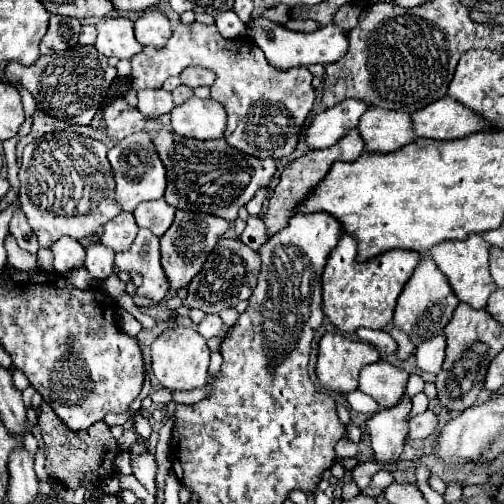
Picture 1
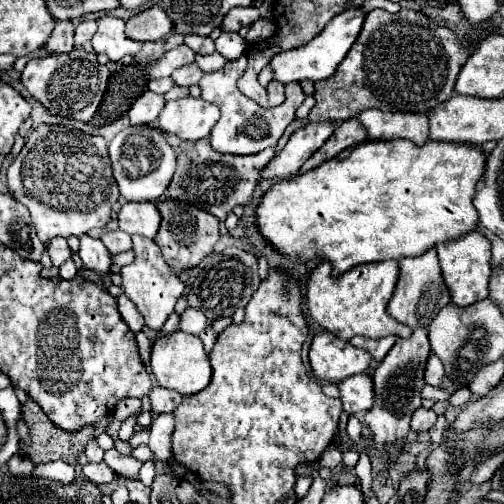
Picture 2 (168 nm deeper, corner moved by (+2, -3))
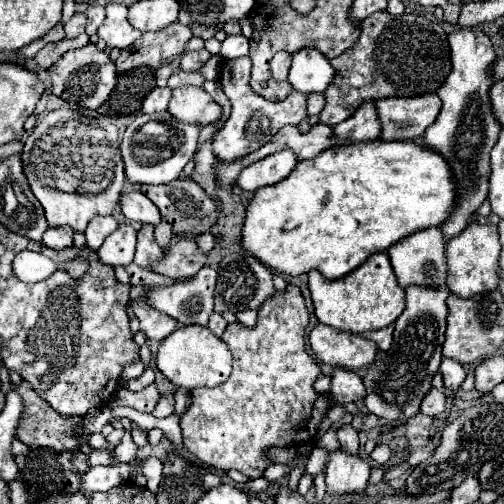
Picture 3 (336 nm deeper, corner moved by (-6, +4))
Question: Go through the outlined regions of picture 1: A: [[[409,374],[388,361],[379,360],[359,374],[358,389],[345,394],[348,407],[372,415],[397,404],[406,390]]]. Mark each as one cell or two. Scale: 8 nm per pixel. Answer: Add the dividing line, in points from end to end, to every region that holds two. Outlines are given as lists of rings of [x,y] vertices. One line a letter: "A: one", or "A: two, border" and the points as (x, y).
A: two, border (356, 390), (369, 395), (381, 408)

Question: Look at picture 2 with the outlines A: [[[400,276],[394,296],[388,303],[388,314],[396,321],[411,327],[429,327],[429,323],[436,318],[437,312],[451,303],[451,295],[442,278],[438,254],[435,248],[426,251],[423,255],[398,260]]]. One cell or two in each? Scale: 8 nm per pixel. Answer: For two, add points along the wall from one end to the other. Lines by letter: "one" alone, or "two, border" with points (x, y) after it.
A: one

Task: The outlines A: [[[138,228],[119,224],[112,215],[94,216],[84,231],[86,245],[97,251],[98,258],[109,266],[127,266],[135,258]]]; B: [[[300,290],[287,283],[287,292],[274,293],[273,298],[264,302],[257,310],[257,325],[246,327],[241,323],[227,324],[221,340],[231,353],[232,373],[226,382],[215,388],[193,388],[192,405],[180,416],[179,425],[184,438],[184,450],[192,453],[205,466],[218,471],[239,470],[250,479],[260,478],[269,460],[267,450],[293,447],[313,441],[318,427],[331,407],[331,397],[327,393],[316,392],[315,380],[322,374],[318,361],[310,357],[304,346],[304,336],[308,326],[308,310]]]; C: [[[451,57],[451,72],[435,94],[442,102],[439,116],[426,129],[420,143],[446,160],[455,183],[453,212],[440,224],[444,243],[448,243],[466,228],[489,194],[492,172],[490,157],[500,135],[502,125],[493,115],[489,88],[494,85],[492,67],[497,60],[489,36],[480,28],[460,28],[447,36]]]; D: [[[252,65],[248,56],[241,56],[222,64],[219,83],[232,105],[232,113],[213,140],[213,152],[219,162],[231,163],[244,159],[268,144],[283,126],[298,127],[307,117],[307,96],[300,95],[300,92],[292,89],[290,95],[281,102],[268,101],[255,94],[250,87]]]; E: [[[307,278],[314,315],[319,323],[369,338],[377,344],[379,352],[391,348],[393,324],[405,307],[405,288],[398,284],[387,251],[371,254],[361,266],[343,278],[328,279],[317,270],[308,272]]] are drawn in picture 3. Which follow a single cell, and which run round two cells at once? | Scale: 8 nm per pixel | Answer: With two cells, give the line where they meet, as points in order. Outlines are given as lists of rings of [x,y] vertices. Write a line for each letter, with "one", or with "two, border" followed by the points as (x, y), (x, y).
A: two, border (119, 225), (103, 240), (97, 251)
B: one
C: one
D: one
E: two, border (392, 325), (363, 331), (360, 334)

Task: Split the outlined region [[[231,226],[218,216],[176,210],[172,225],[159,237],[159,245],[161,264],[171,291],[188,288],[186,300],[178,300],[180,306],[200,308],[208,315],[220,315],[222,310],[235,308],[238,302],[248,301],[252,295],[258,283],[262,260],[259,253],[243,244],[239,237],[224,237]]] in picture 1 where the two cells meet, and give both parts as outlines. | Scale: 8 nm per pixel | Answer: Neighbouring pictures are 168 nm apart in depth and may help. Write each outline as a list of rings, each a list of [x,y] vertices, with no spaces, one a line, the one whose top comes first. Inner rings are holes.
[[[176,210],[172,225],[159,237],[161,264],[172,292],[190,284],[206,262],[206,257],[216,247],[218,240],[224,237],[231,226],[231,223],[218,216],[192,210]]]
[[[221,237],[214,250],[206,257],[200,272],[188,284],[186,300],[178,300],[178,304],[189,309],[200,308],[208,315],[220,315],[222,310],[235,308],[238,302],[248,301],[252,295],[258,283],[261,264],[259,253],[243,244],[239,237]]]

